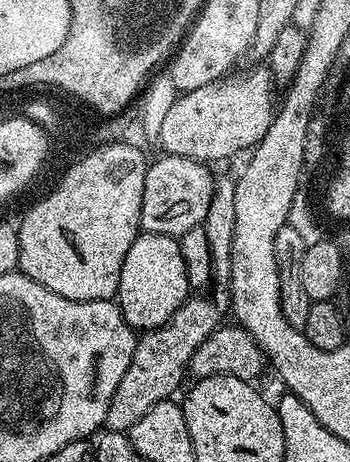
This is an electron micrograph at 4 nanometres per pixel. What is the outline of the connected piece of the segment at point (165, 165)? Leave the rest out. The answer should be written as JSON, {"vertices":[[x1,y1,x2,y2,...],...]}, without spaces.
{"vertices":[[161,155,161,160,152,160,146,170,146,182,142,186,141,229,154,234,166,234,179,238,186,230,199,228,210,208,210,198,216,189,213,169,207,164,182,158]]}

